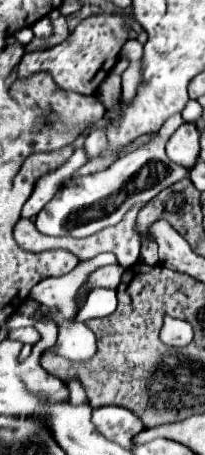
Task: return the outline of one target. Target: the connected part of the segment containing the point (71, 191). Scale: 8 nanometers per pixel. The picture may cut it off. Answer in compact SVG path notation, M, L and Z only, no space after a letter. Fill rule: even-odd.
M175 113L163 123L163 127L159 129L153 141L121 157L111 167L93 175L79 175L79 177L67 179L57 191L57 195L39 211L35 219L37 231L51 237L65 237L65 235L89 237L105 227L117 225L125 217L125 213L133 209L133 205L151 201L159 191L187 177L189 171L181 169L179 165L169 161L169 157L165 155L165 143L181 123L183 123L181 113Z

